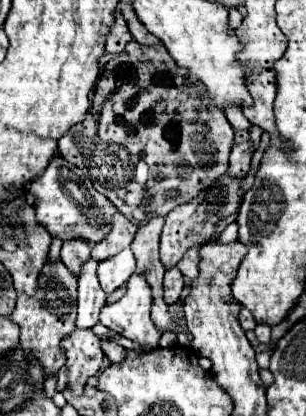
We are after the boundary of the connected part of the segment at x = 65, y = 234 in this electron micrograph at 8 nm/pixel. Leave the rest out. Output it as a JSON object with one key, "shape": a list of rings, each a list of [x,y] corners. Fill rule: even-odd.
{"shape":[[[54,155],[44,173],[28,183],[28,193],[34,197],[36,219],[40,219],[40,225],[62,241],[82,237],[90,243],[98,243],[108,231],[110,217],[116,213],[116,207],[94,189],[92,181],[62,155]]]}

